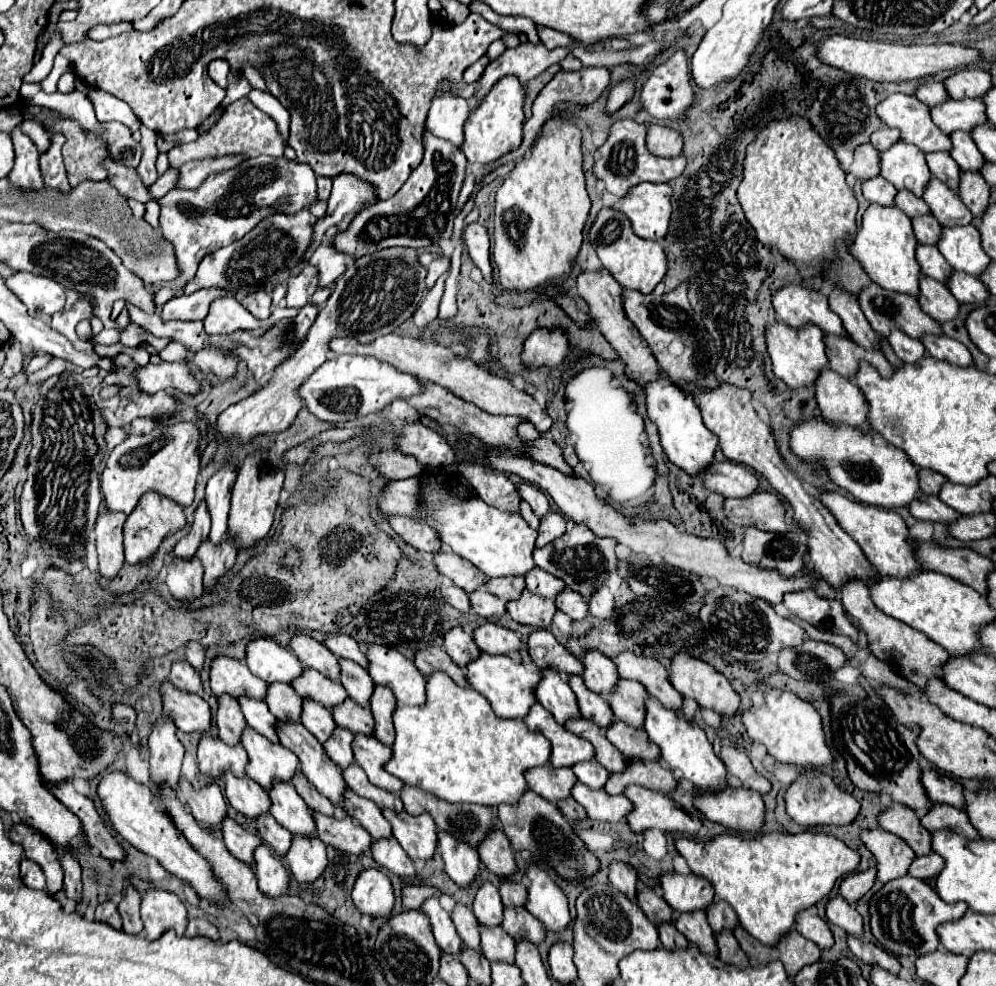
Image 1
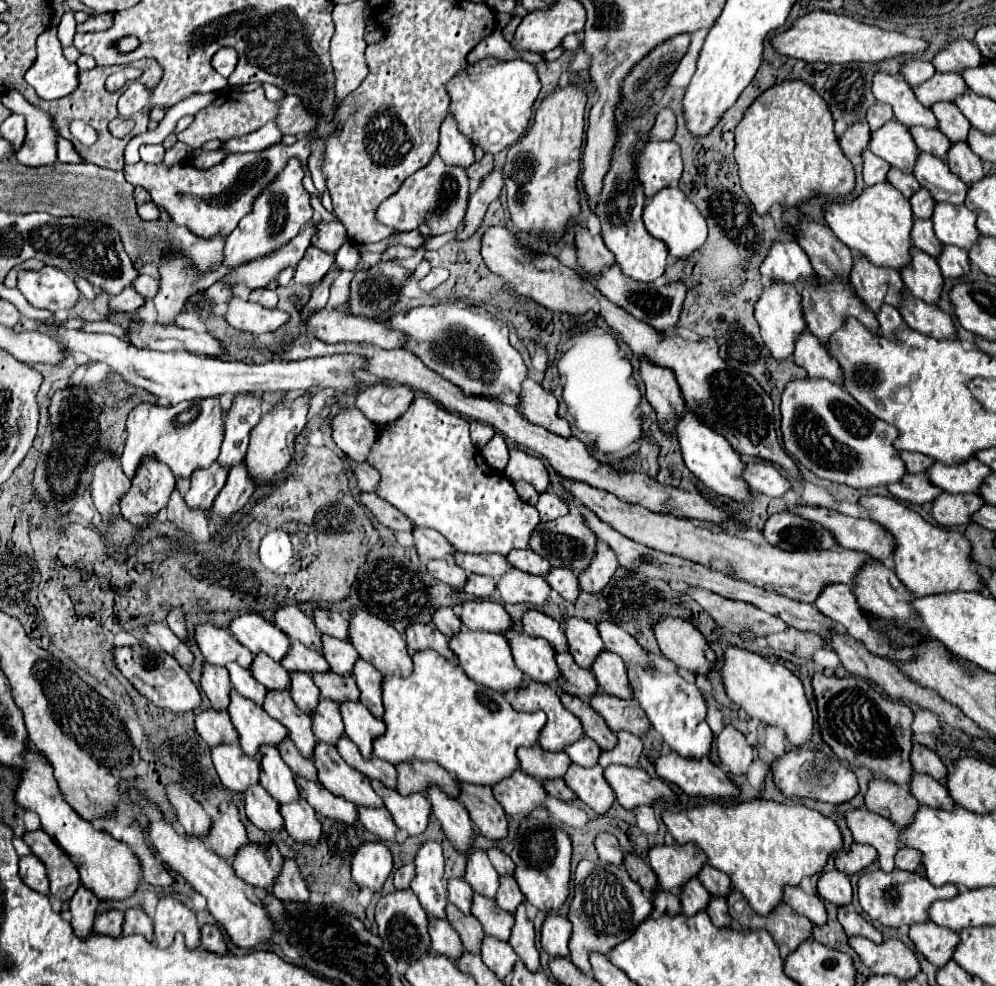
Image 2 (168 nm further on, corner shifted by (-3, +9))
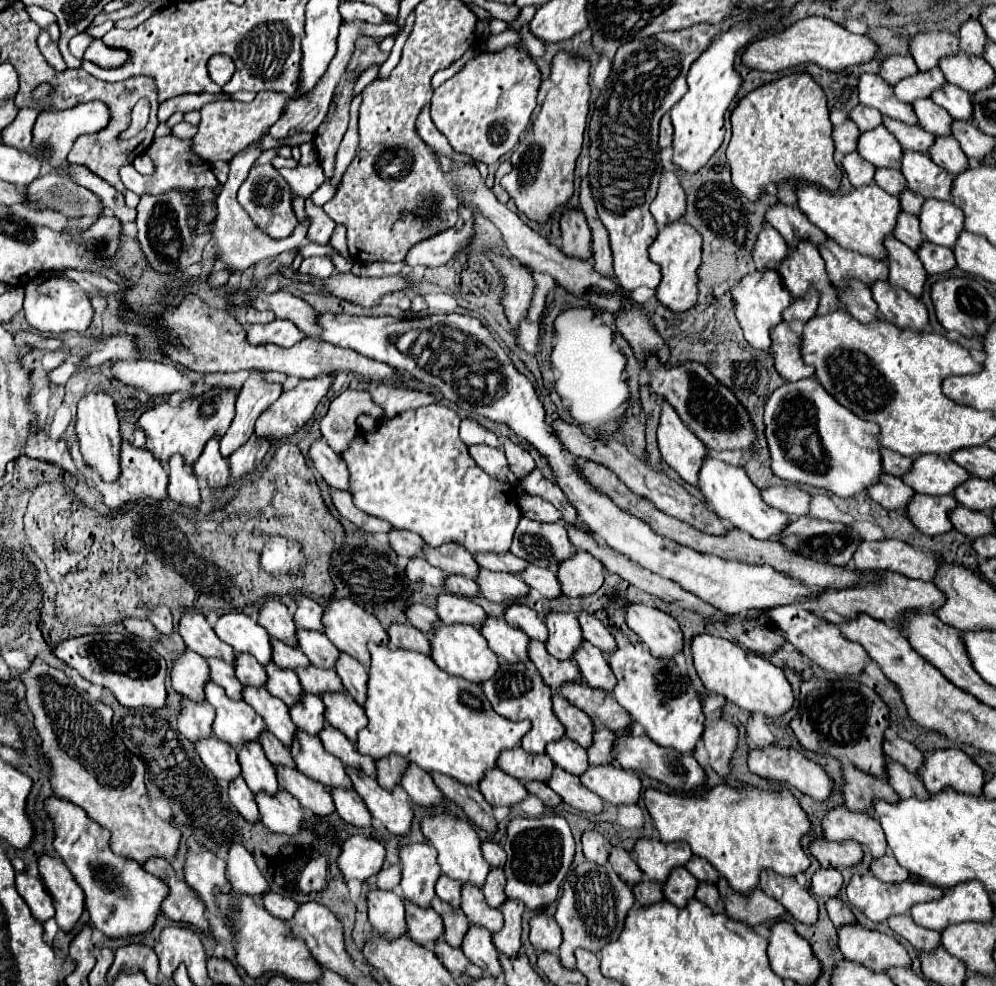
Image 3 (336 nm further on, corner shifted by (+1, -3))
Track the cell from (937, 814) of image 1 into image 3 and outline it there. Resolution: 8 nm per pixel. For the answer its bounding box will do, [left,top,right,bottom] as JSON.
[887,759,931,799]

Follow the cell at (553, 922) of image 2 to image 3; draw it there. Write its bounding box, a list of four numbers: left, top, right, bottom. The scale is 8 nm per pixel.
[529,913,563,953]

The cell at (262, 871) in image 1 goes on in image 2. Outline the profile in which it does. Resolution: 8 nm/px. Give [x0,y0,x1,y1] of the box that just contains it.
[273,859,311,903]

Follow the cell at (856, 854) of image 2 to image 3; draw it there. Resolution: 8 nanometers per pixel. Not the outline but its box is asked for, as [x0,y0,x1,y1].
[811,839,863,869]

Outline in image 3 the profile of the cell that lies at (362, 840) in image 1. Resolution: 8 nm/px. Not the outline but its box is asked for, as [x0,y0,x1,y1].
[277,767,335,817]

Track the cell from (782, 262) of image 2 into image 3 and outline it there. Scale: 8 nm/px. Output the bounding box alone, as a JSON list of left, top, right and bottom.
[753,223,789,271]

